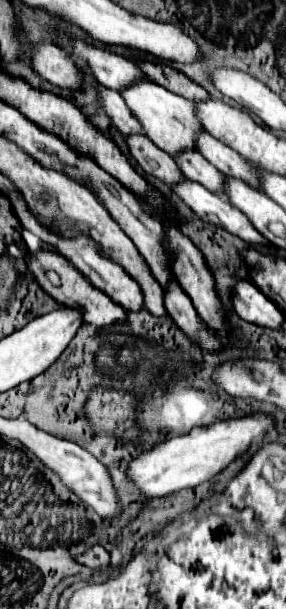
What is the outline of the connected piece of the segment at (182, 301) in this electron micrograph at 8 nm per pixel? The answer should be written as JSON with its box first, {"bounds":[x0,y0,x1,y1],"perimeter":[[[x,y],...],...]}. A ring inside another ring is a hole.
{"bounds":[163,277,217,351],"perimeter":[[[171,277],[163,295],[165,301],[165,309],[167,313],[175,319],[175,323],[191,337],[197,341],[199,347],[215,351],[217,349],[217,341],[205,331],[205,327],[199,323],[197,319],[197,311],[193,309],[193,303],[189,301],[189,295],[181,289],[181,285]]]}

